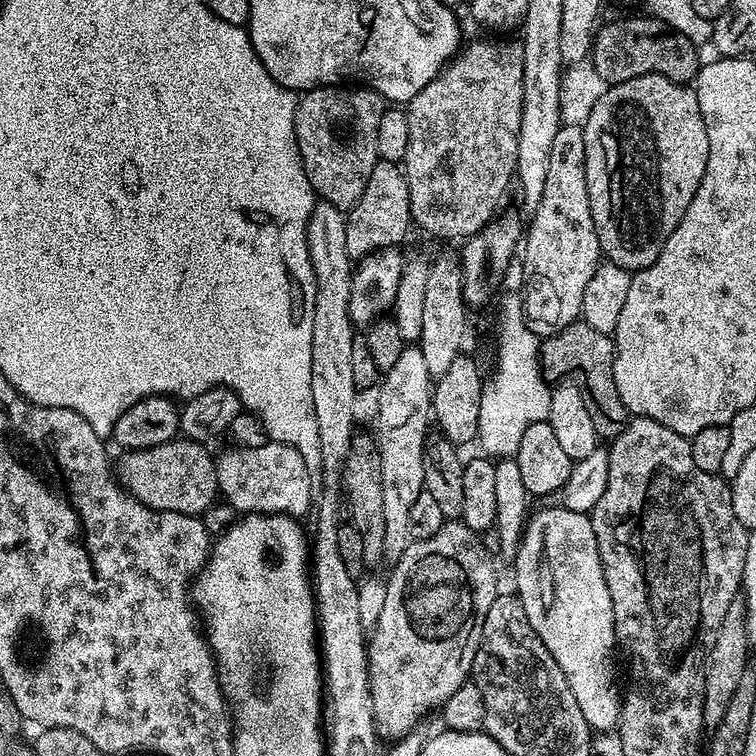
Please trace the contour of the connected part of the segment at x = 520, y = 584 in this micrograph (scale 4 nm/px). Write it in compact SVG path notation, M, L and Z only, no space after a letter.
M540 508L533 511L528 523L524 525L524 536L520 540L520 548L516 551L514 561L516 567L516 587L514 592L520 596L522 606L526 610L526 618L530 618L530 626L534 626L534 634L542 638L546 650L558 662L562 674L566 674L566 682L570 682L570 691L574 694L574 699L578 702L578 707L582 710L582 718L586 718L588 725L597 733L608 732L617 727L620 722L620 701L622 699L621 689L616 689L616 668L612 665L612 651L617 651L618 641L616 638L616 627L614 626L614 602L610 598L610 586L606 586L606 574L602 570L602 558L598 550L598 538L594 538L594 526L589 513L576 513L568 508Z

